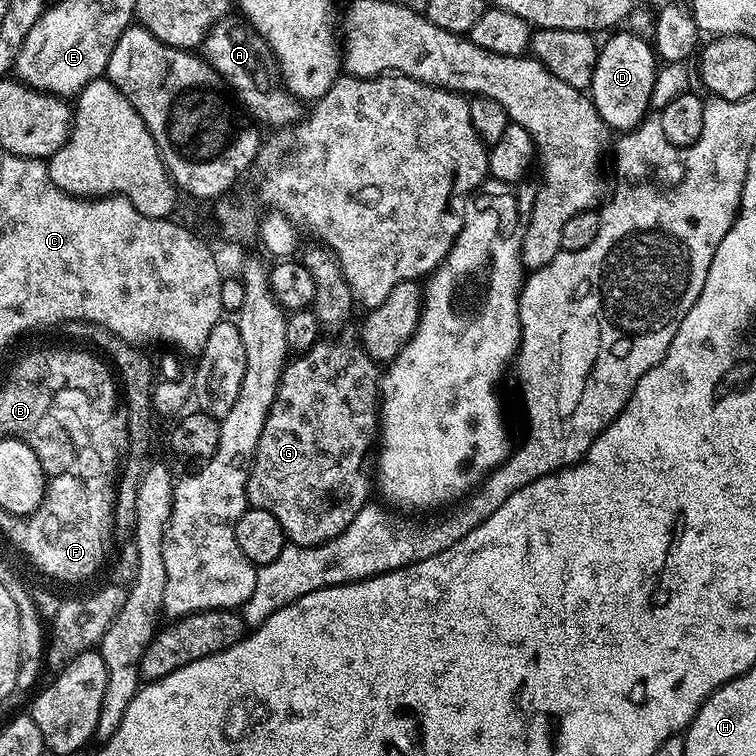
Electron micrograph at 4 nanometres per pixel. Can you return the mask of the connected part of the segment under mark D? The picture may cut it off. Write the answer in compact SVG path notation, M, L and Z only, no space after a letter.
M617 31L599 45L590 95L598 114L609 129L623 134L637 128L652 108L652 91L658 71L658 57L653 45L632 32Z

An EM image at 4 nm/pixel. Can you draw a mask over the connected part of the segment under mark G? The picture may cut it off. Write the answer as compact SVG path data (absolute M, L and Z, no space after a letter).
M318 342L309 352L299 353L285 364L272 409L266 418L266 426L262 426L262 438L258 438L258 446L252 456L252 467L248 469L249 505L262 510L270 510L270 514L274 514L274 518L278 518L285 537L293 545L301 548L313 548L315 544L325 544L328 540L333 540L338 534L342 534L342 530L346 530L346 526L350 526L350 522L354 522L356 515L363 510L365 504L369 503L370 476L369 473L368 476L364 473L364 459L368 456L368 436L375 437L378 432L377 365L365 354L363 347L343 348L340 344L324 343Z

